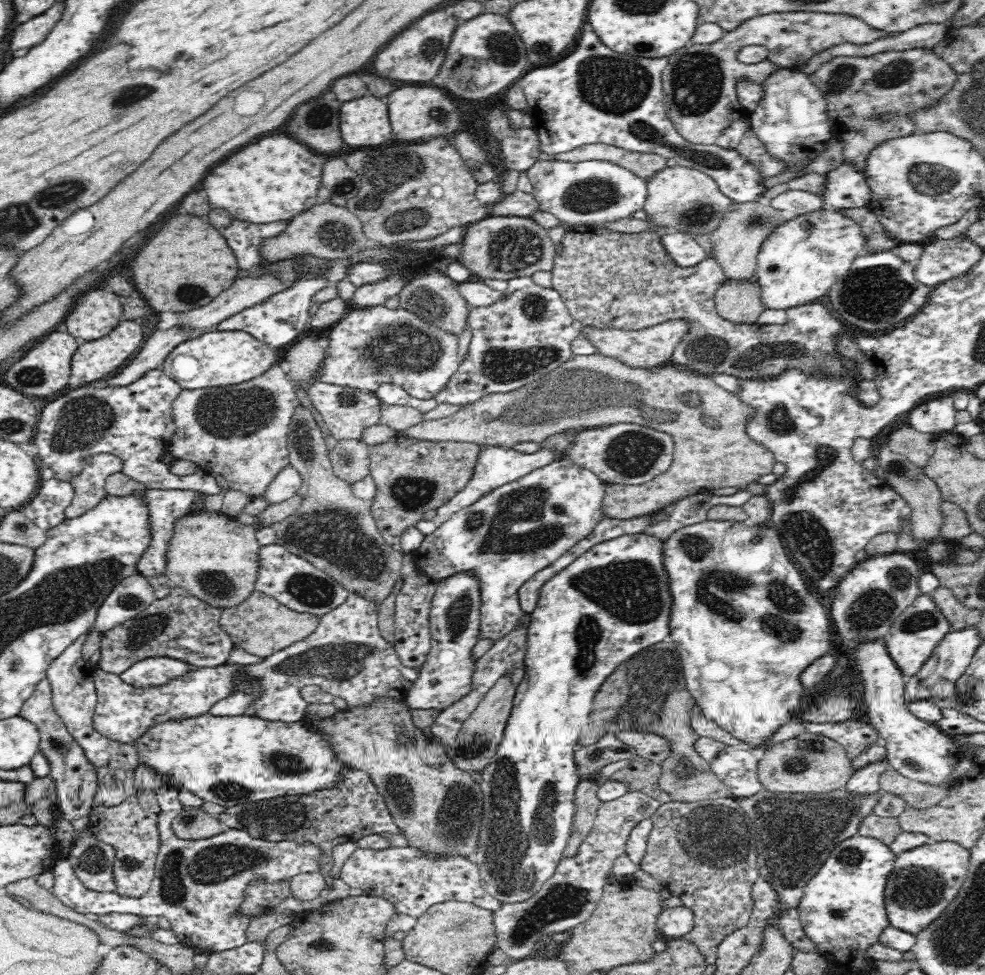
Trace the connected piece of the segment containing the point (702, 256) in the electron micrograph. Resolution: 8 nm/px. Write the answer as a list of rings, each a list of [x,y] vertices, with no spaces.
[[[668,232],[662,234],[660,239],[668,251],[668,256],[672,257],[674,263],[680,267],[691,267],[708,258],[702,246],[686,233]]]

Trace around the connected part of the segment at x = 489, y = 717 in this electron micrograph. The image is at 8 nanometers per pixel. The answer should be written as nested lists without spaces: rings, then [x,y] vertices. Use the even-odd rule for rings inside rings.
[[[510,673],[502,675],[484,695],[475,711],[463,722],[456,737],[458,744],[456,744],[456,748],[452,748],[452,752],[448,752],[448,756],[456,767],[468,772],[481,772],[495,757],[497,748],[504,738],[504,728],[506,728],[506,722],[508,722],[508,716],[512,710],[516,688],[516,683],[512,681]]]

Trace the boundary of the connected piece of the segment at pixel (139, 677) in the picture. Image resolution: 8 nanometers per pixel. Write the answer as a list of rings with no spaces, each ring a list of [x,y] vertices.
[[[148,657],[136,662],[126,672],[119,674],[119,677],[124,682],[138,688],[153,687],[179,679],[184,673],[192,672],[194,669],[188,663],[175,660],[175,658]]]

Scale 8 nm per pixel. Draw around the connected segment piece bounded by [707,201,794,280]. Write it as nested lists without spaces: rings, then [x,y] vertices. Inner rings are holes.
[[[767,202],[732,203],[726,210],[718,228],[707,236],[712,244],[713,259],[720,265],[727,280],[749,280],[755,276],[757,256],[768,234],[794,217],[787,211],[778,210]]]

